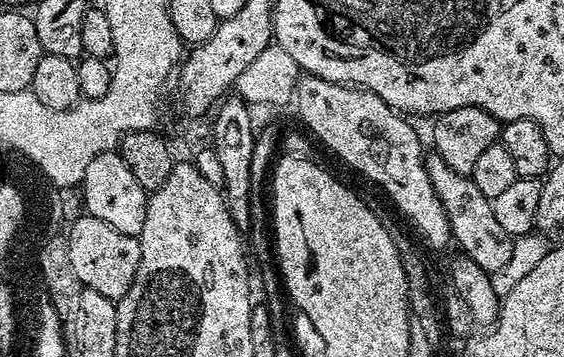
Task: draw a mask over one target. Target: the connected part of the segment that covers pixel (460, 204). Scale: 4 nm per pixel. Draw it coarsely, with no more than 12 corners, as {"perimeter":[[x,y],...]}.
{"perimeter":[[437,153],[428,177],[453,242],[484,271],[512,261],[491,199]]}

